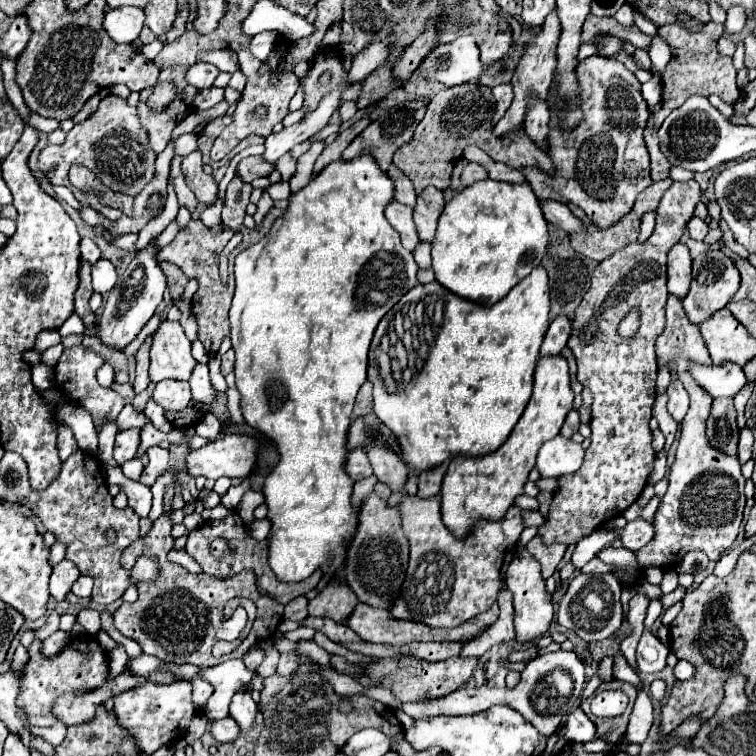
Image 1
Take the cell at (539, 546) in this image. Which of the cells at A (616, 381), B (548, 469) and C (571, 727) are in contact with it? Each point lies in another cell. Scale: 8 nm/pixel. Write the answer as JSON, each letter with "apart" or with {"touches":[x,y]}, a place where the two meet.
{"A":{"touches":[552,542]},"B":"apart","C":"apart"}

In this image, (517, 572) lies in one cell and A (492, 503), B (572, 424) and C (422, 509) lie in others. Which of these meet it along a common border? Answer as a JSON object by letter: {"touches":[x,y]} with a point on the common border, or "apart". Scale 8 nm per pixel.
{"A":"apart","B":"apart","C":{"touches":[505,569]}}

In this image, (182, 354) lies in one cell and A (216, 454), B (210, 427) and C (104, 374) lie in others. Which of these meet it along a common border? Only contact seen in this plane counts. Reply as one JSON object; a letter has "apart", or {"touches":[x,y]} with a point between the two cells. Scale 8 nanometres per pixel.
{"A":"apart","B":"apart","C":"apart"}

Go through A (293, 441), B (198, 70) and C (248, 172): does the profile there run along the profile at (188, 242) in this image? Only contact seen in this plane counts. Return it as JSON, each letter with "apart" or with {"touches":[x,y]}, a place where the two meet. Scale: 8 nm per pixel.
{"A":{"touches":[228,316]},"B":"apart","C":"apart"}

